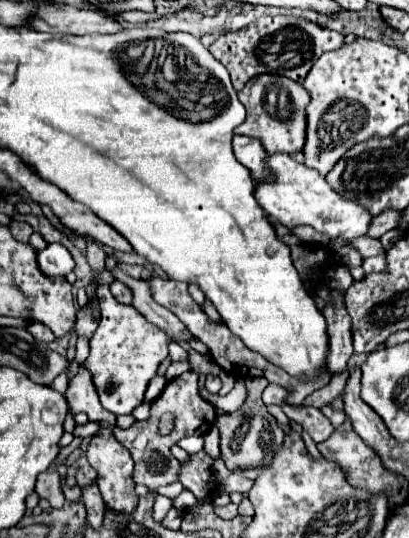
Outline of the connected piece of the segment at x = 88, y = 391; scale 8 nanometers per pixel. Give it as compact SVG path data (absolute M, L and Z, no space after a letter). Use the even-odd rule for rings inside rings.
M79 365L77 375L69 381L65 397L69 401L73 416L85 411L91 421L101 421L101 425L115 425L115 415L107 413L107 409L103 409L103 405L99 405L99 397L95 393L91 373L87 371L85 365Z

